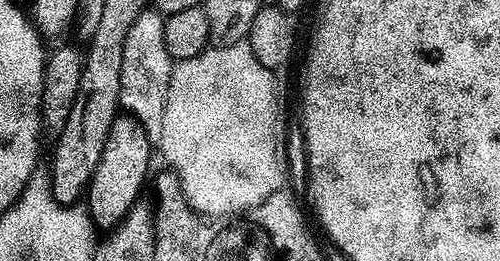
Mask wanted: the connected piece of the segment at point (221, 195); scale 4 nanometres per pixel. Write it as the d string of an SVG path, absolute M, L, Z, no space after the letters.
M246 42L230 44L229 49L208 49L198 59L184 59L173 71L173 82L169 85L167 98L167 122L165 124L165 144L167 143L167 159L183 184L183 192L189 205L200 215L210 213L246 213L250 207L262 203L266 196L277 193L284 186L283 178L287 175L287 123L283 120L283 111L279 108L279 87L275 84L276 72L263 67L261 61L253 57Z

